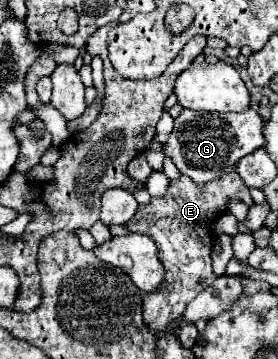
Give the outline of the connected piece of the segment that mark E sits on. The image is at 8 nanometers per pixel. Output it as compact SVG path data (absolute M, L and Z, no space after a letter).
M238 173L220 175L208 183L196 183L190 177L180 175L168 183L168 191L164 197L152 197L150 203L138 205L134 217L126 223L126 229L132 233L148 235L156 247L158 257L164 265L164 281L160 289L152 293L144 293L142 309L144 309L144 323L152 329L152 333L166 331L172 321L184 313L186 305L208 285L214 283L216 273L212 269L212 247L214 247L214 229L210 223L222 213L228 211L228 203L232 199L242 201L246 207L252 207L254 201L248 193L244 181L240 181Z

